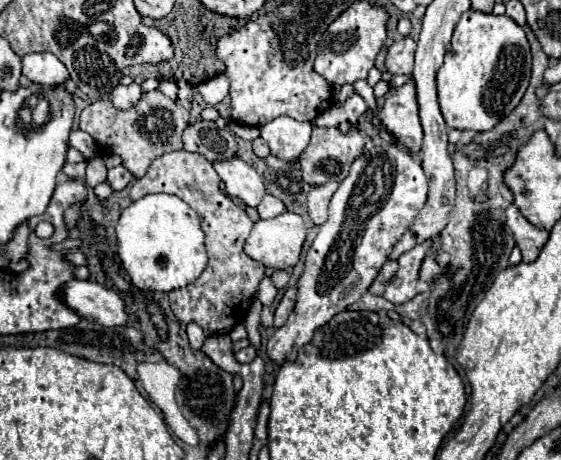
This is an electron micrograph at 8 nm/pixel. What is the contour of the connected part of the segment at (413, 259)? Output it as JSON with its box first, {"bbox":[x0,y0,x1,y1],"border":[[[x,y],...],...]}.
{"bbox":[384,239,432,305],"border":[[[432,239],[412,247],[408,253],[402,253],[398,263],[398,271],[394,275],[394,279],[388,283],[386,287],[386,293],[384,297],[394,303],[394,305],[402,305],[410,299],[414,299],[416,295],[416,283],[418,283],[418,271],[420,271],[420,265],[422,265],[422,259],[426,257],[428,249],[432,245]]]}

